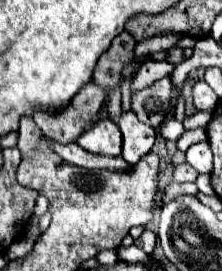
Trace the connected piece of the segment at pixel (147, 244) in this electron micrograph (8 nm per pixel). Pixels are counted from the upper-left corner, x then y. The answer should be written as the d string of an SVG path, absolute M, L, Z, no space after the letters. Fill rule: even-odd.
M144 230L144 232L142 232L142 236L140 236L138 240L134 240L134 244L136 244L138 248L142 248L146 254L150 254L150 252L154 250L154 244L156 244L156 236L154 236L150 230Z

